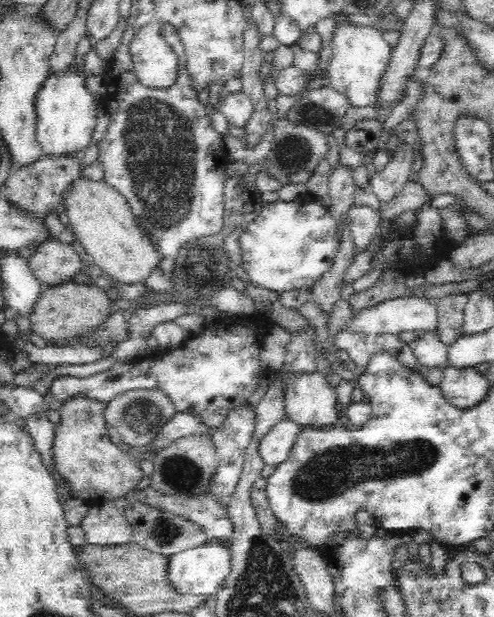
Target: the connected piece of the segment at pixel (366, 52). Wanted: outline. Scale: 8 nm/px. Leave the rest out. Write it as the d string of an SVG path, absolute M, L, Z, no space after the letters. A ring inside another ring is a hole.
M338 22L331 42L333 56L329 64L329 85L343 94L350 107L371 107L381 101L383 77L391 67L393 49L391 44L370 27L351 26L348 22Z

